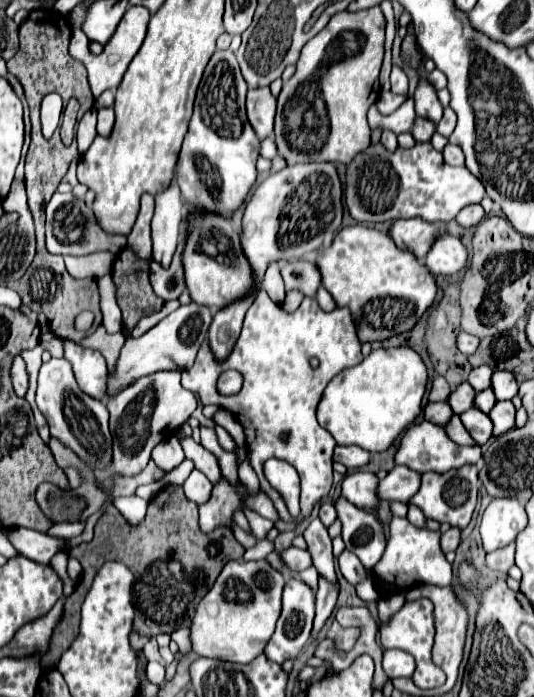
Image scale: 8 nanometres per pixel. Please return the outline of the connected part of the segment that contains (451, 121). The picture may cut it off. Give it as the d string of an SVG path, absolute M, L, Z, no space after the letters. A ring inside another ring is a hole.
M447 107L445 109L445 115L443 115L443 119L439 121L439 125L437 125L437 131L443 135L443 137L449 137L451 133L453 133L453 129L455 129L455 113Z

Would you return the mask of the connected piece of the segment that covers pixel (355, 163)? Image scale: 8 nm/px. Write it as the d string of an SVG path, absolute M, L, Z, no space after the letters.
M417 143L413 149L401 149L387 153L385 147L371 145L363 155L357 155L347 169L345 203L353 219L361 223L383 223L403 217L423 217L427 221L451 221L457 213L471 203L481 203L485 197L485 185L467 171L467 167L451 167L443 161L443 155L431 147L431 143Z

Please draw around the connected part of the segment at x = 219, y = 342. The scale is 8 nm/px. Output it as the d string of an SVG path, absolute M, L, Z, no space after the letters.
M251 295L239 303L231 303L231 307L221 309L213 317L213 323L209 327L209 347L211 347L211 353L215 359L225 361L227 355L233 351L235 341L241 331L243 317L245 317L249 305L253 303L253 299L255 297Z

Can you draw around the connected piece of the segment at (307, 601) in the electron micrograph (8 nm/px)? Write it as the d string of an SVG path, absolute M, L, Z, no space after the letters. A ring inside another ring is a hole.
M289 579L283 589L283 611L265 655L275 663L295 659L309 641L313 615L315 593L301 579Z

